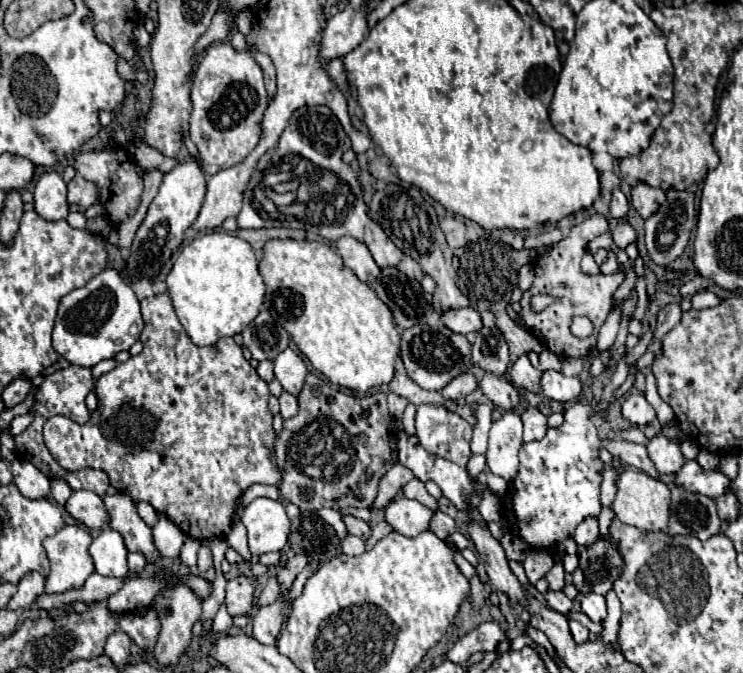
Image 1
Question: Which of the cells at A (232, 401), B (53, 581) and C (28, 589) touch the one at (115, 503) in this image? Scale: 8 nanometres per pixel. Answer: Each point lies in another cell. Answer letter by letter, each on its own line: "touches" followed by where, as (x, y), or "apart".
A: touches (127, 496)
B: apart
C: apart

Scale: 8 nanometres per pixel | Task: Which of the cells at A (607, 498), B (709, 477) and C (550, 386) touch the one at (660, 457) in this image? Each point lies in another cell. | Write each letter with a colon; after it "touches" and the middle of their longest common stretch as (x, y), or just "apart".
A: apart
B: touches (680, 467)
C: apart

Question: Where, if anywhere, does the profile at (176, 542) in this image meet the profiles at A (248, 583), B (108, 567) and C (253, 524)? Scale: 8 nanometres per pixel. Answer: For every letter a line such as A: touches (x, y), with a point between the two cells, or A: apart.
A: apart
B: apart
C: apart

